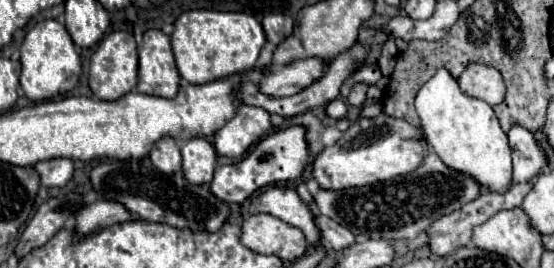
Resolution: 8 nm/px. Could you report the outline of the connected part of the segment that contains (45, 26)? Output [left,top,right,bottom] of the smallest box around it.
[21,19,81,101]

